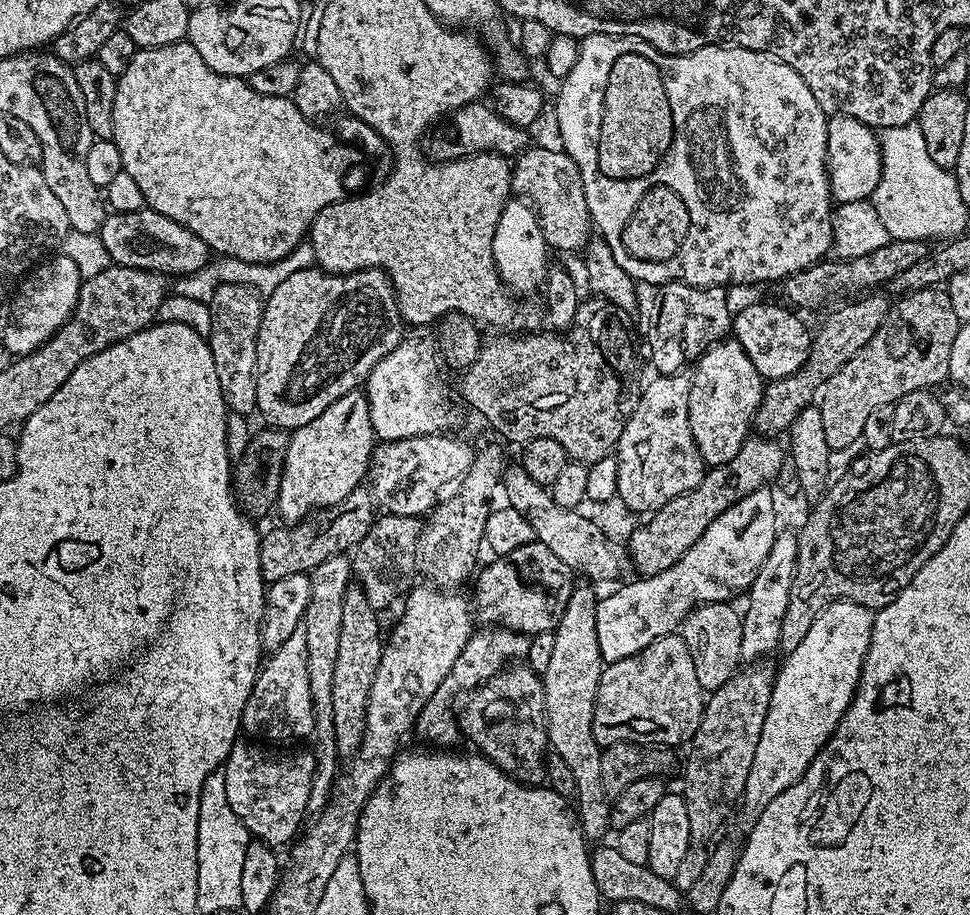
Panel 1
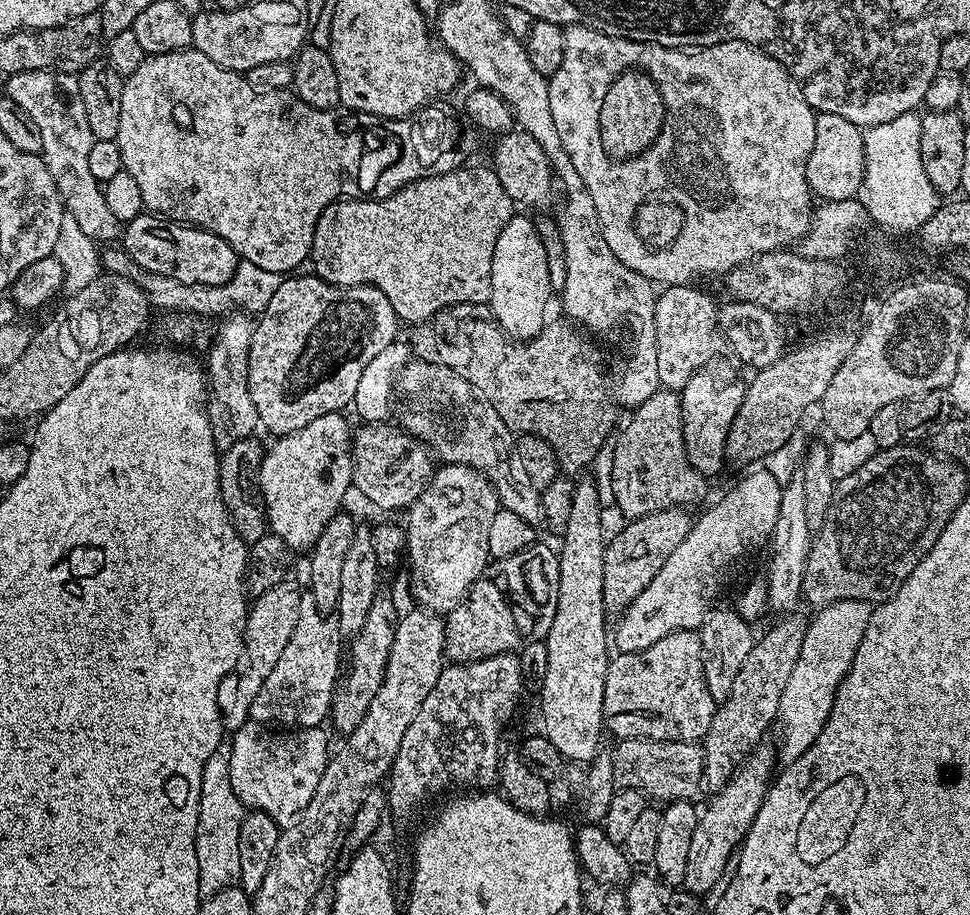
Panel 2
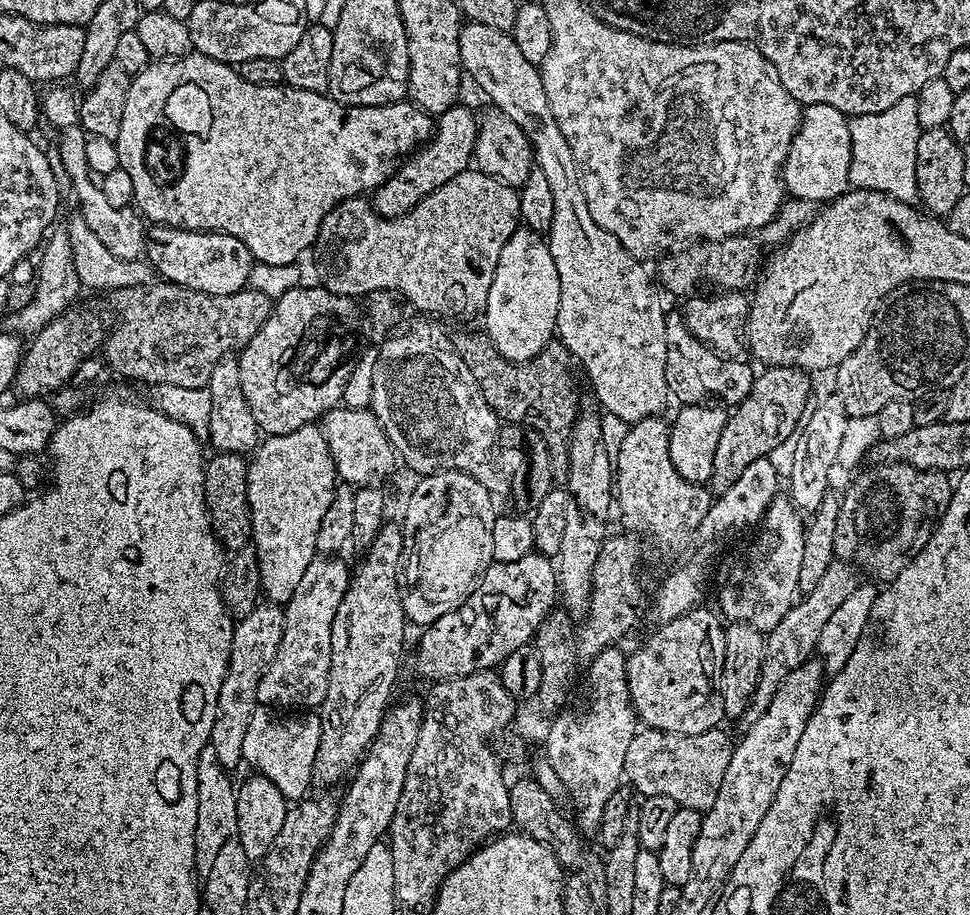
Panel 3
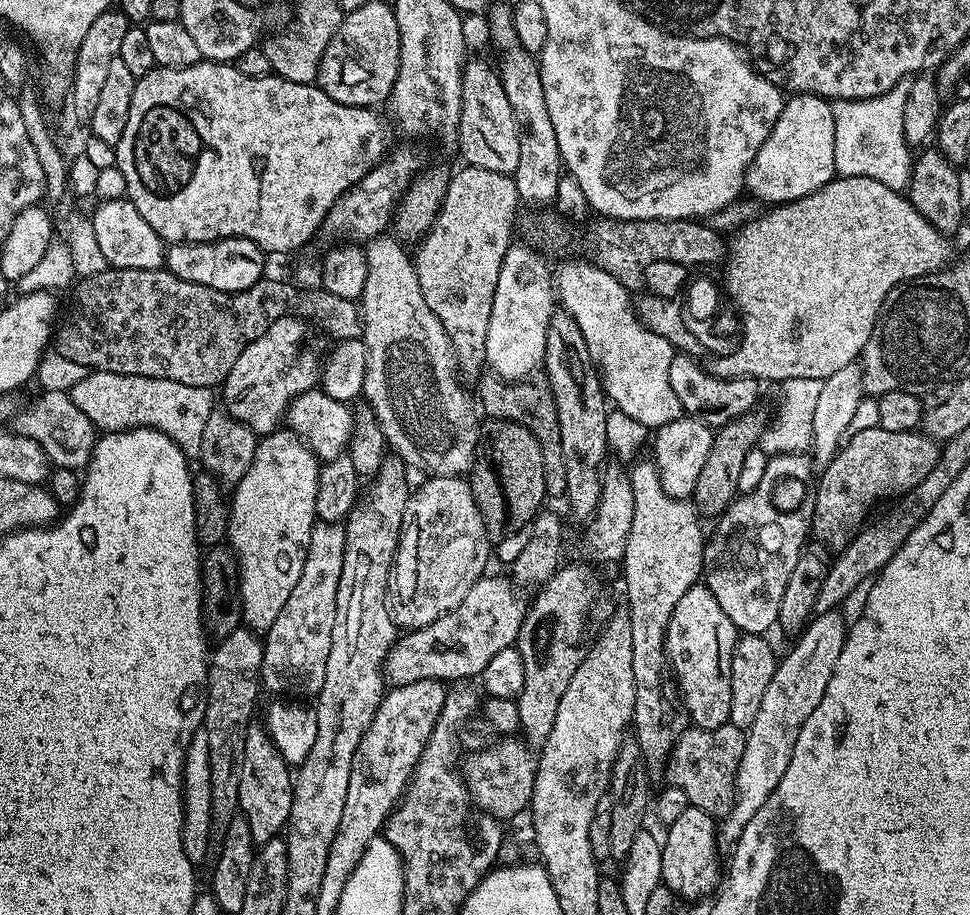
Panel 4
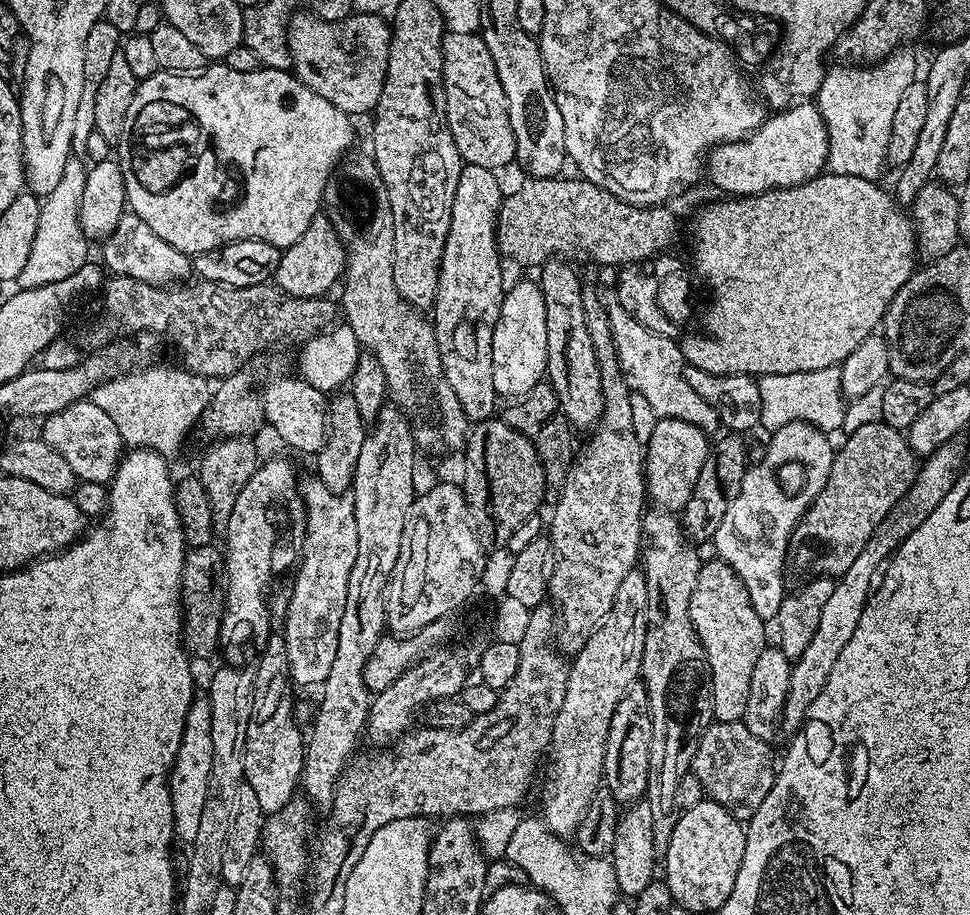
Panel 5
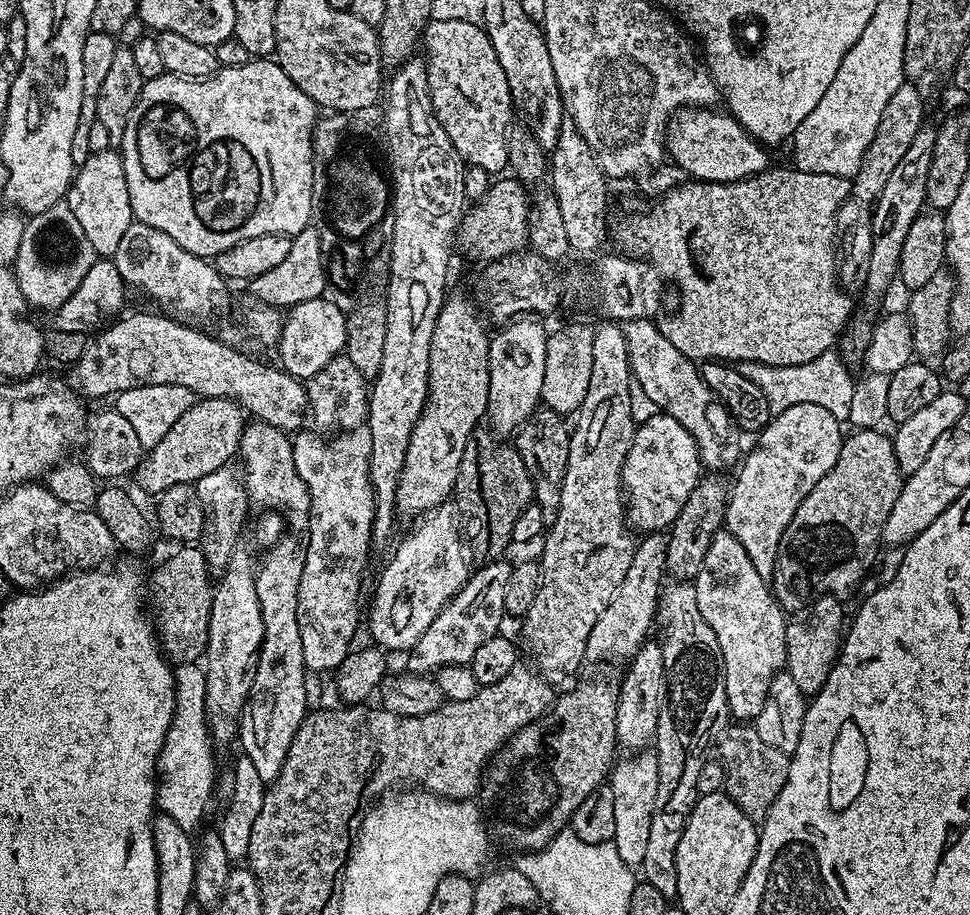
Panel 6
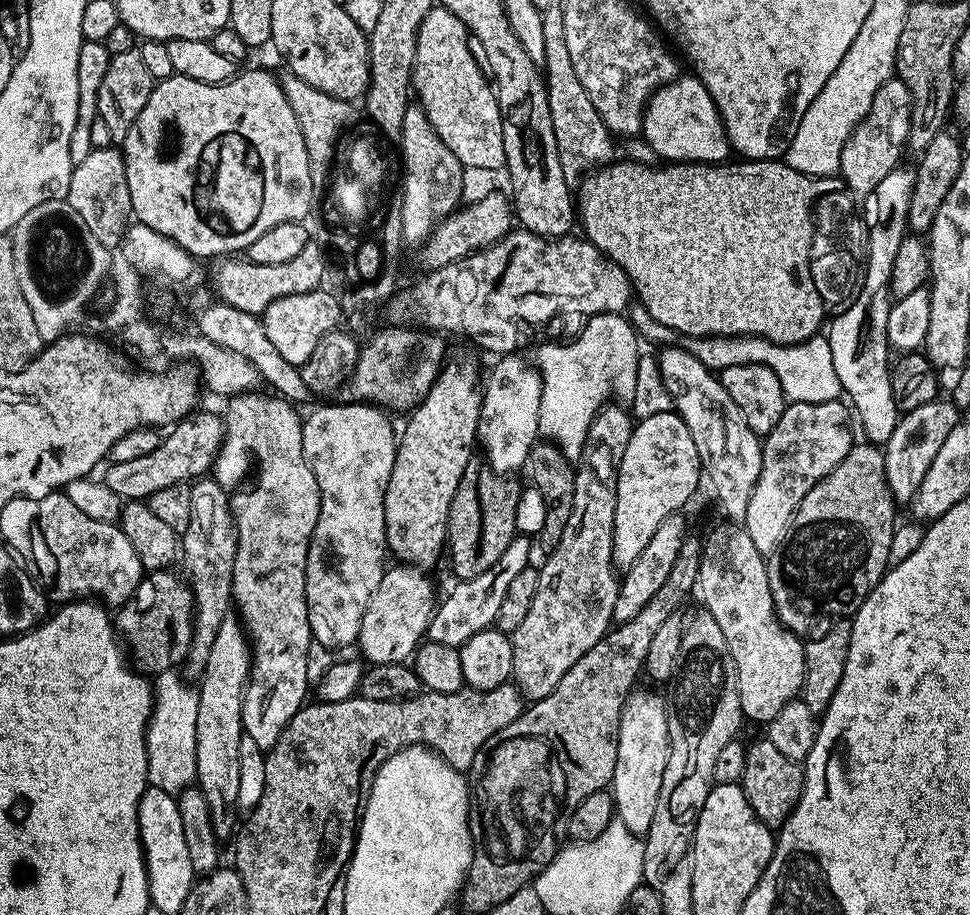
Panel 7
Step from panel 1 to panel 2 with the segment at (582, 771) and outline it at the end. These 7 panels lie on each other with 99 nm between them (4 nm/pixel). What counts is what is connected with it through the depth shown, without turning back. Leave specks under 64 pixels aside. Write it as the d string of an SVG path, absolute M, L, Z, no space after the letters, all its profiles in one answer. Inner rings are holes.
M586 478L584 481L579 481L574 490L574 503L570 510L570 522L566 522L562 533L564 541L558 544L558 555L560 557L560 573L558 574L558 610L554 610L554 622L550 626L546 643L546 682L542 682L542 686L538 690L540 696L540 716L544 719L544 728L542 735L549 739L554 744L565 761L576 763L576 766L591 764L597 756L601 755L600 748L600 732L605 731L604 727L604 695L606 694L606 674L608 673L608 661L610 659L610 651L608 652L608 644L610 648L610 632L604 629L604 620L606 621L606 613L604 610L604 549L606 547L606 535L604 536L604 514L606 508L599 502L599 490L591 479Z

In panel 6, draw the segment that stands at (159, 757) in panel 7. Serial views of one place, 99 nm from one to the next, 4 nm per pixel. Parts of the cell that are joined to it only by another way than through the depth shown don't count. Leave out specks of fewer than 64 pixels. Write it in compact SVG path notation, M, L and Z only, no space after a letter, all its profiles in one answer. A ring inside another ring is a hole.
M199 663L175 665L176 705L174 718L170 722L170 730L166 730L166 738L162 742L160 758L156 761L158 783L156 798L161 813L169 815L185 832L195 833L195 828L204 820L204 811L208 808L208 799L212 796L212 787L216 784L216 760L212 754L214 741L208 731L206 718L206 674Z

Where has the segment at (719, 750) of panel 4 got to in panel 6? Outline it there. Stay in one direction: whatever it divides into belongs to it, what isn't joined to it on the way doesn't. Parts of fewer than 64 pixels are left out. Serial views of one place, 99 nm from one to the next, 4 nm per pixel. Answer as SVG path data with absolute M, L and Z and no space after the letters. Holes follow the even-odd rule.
M744 722L729 727L724 735L719 737L718 744L718 759L724 766L723 791L727 792L728 797L753 820L763 821L774 798L778 798L782 786L788 781L789 753L774 750L774 746L762 742L755 727Z

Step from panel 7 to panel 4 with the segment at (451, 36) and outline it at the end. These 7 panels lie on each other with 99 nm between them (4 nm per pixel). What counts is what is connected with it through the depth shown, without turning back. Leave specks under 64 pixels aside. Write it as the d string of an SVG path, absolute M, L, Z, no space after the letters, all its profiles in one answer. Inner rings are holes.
M469 59L464 65L462 78L462 110L458 129L458 149L464 155L463 163L473 168L515 173L520 153L520 135L516 119L506 98L499 75L488 69L484 60Z

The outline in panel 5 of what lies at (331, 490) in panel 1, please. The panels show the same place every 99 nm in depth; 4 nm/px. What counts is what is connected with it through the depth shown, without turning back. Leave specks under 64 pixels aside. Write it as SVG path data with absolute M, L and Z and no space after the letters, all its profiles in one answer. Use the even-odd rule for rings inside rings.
M268 460L257 467L255 474L250 478L250 482L246 482L246 486L242 486L241 492L238 494L238 499L234 502L234 510L230 510L230 518L228 519L228 527L226 535L228 535L228 545L223 545L224 553L224 571L226 573L226 591L224 593L224 617L222 618L222 630L220 631L220 652L225 656L227 663L232 666L240 666L245 662L244 655L248 652L248 647L252 644L252 635L256 632L256 624L269 623L270 620L270 587L268 583L272 580L272 555L276 552L276 524L272 521L272 508L276 508L279 504L285 504L290 511L299 513L302 508L300 499L300 489L298 487L298 472L292 469L292 464L288 460Z

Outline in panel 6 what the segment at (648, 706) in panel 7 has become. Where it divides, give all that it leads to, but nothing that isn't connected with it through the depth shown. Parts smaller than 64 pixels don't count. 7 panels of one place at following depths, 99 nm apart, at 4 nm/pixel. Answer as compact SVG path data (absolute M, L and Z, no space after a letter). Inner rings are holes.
M640 750L624 759L628 760L621 759L610 773L610 787L614 790L614 838L611 843L618 850L622 862L636 870L644 863L646 845L650 839L650 818L654 818L654 798L658 798L658 758L655 751Z

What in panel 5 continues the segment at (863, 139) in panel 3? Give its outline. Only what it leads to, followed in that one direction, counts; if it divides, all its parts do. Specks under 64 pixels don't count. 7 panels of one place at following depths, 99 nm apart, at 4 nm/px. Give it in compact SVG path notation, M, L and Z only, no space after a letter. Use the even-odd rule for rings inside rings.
M901 46L871 66L829 67L825 71L814 103L822 114L828 135L827 171L876 180L879 172L886 168L894 110L898 110L906 86L917 79L916 56L910 49Z

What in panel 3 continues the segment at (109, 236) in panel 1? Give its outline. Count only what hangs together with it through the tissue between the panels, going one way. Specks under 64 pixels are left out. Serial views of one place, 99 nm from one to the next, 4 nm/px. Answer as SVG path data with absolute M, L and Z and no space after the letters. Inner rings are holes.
M152 224L147 229L144 251L157 277L210 295L234 294L249 287L253 258L248 247L225 232L191 232Z

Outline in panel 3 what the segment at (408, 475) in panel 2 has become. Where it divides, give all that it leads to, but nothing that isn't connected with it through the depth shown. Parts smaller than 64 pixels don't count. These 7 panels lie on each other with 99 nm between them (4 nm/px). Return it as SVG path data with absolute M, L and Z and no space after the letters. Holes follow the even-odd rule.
M337 406L322 418L324 437L330 446L334 458L336 475L345 484L353 486L372 486L384 482L398 464L397 452L391 445L386 431L379 424L378 418L368 408L349 408Z

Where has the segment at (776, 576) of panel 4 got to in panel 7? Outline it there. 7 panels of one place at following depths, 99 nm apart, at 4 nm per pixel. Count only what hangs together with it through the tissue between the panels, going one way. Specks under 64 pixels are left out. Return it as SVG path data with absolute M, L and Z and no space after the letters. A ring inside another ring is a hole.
M831 400L830 402L798 402L797 404L789 403L784 409L782 418L778 418L778 426L770 430L767 436L762 440L762 470L758 474L758 482L750 494L750 502L746 502L746 514L742 521L742 527L750 534L750 542L759 552L771 554L780 547L785 536L788 535L788 523L791 522L793 514L798 510L802 498L810 494L810 490L846 454L852 449L854 437L852 437L852 428L848 425L848 416L850 420L850 408L847 403L840 400Z

